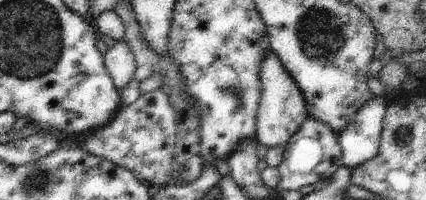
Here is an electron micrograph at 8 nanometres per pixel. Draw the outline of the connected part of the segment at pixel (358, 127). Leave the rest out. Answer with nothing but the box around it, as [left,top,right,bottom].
[339,96,387,170]

